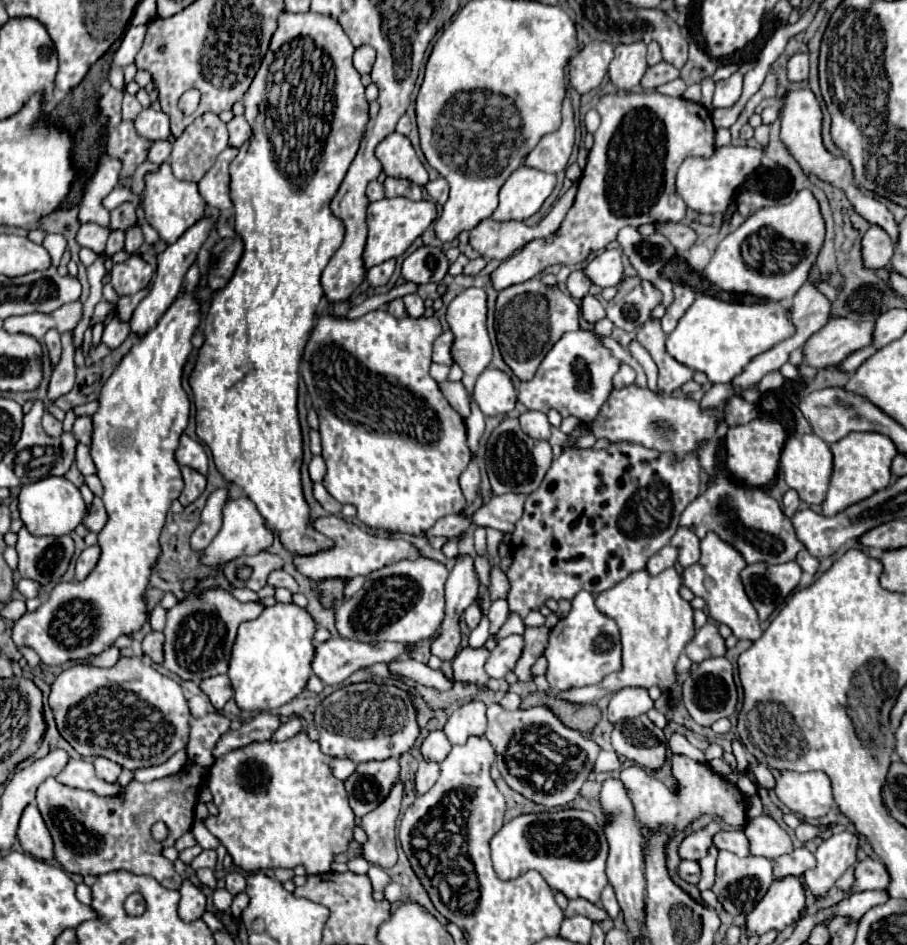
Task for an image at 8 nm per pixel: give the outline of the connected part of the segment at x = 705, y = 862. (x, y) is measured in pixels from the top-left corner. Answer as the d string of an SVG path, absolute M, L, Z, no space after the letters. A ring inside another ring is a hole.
M711 847L709 853L699 861L701 867L701 879L697 883L697 889L709 889L713 885L713 877L715 877L715 859L717 859L717 849Z

